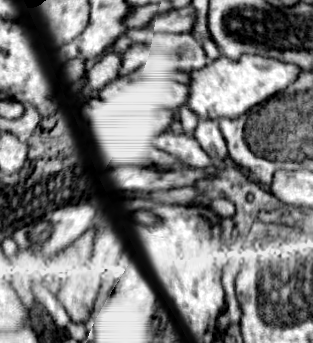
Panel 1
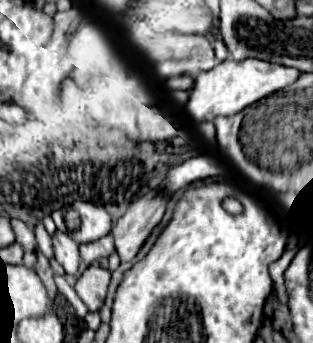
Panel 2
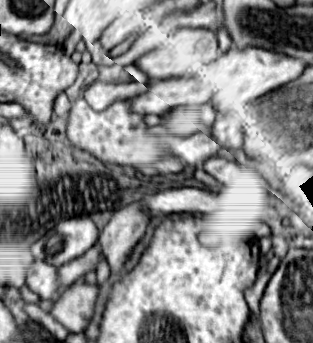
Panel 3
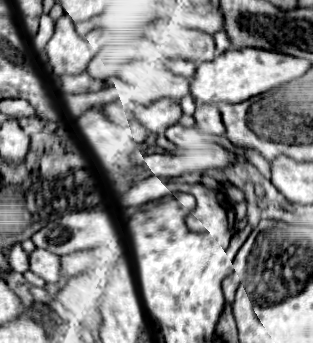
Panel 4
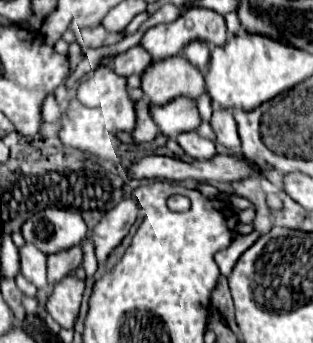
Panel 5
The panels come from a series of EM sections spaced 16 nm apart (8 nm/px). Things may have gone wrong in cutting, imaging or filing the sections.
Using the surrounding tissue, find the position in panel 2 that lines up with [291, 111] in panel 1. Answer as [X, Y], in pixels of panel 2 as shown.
[289, 106]

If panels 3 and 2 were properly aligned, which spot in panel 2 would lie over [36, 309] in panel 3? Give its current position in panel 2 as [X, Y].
[62, 281]

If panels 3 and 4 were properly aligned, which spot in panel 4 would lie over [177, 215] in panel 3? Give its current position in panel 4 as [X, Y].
[154, 203]

